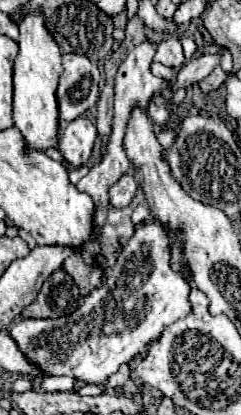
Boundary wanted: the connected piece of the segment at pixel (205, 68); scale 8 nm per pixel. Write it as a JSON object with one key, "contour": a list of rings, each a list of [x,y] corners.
{"contour":[[[221,52],[217,54],[201,54],[201,56],[195,56],[191,62],[187,62],[181,72],[177,74],[177,80],[175,80],[175,88],[189,88],[191,84],[195,82],[201,82],[205,76],[211,74],[211,70],[215,66],[219,66],[221,62]]]}

